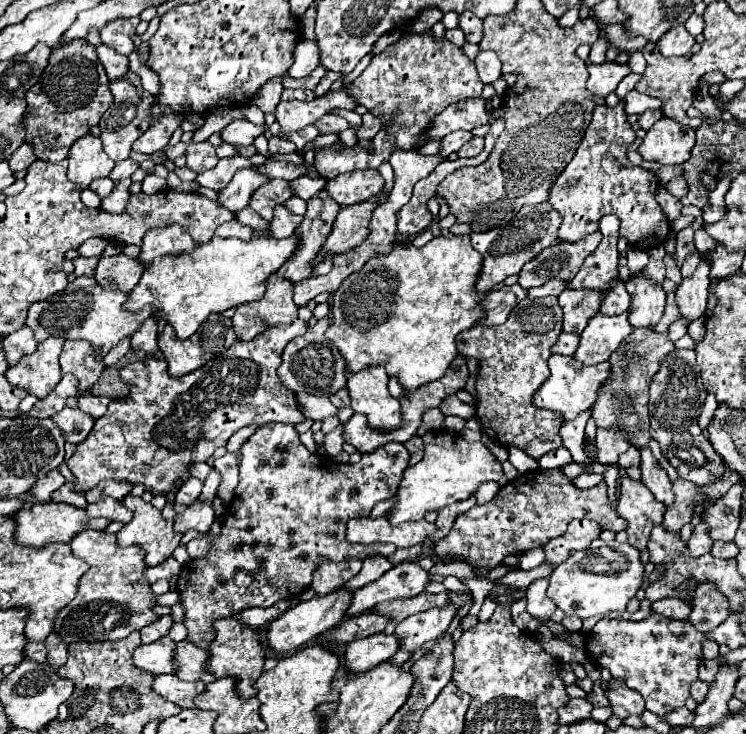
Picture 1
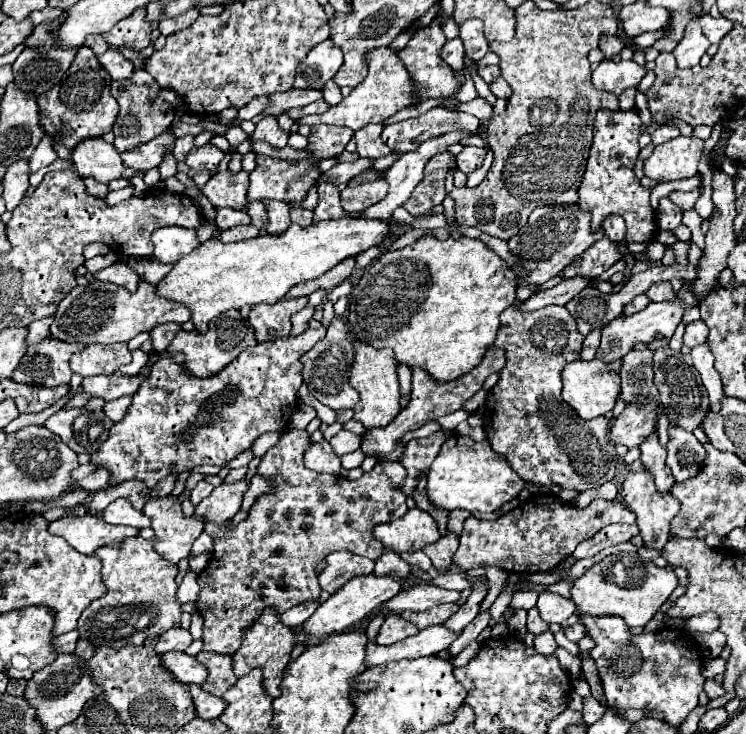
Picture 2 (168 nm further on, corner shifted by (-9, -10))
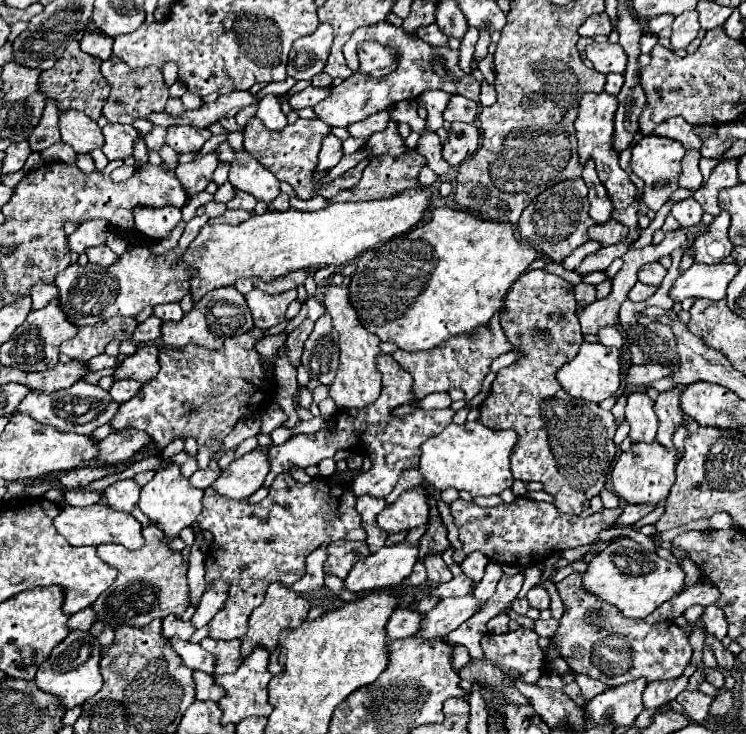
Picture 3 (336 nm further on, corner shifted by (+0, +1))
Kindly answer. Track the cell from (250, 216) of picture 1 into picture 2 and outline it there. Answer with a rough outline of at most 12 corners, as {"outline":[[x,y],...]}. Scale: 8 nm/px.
{"outline":[[218,209],[216,225],[230,229],[250,225],[248,213],[242,209]]}

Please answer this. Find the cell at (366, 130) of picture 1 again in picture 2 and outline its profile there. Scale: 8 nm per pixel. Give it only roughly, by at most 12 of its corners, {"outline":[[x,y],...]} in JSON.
{"outline":[[434,107],[416,119],[386,125],[382,139],[408,153],[456,129],[474,133],[474,115]]}

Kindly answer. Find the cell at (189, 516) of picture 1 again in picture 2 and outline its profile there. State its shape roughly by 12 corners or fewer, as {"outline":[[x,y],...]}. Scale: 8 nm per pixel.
{"outline":[[246,481],[222,483],[196,507],[206,523],[224,525],[240,511]]}

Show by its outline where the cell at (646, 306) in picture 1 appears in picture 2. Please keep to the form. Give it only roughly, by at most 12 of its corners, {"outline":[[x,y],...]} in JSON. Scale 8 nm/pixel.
{"outline":[[668,281],[646,291],[650,301],[672,301],[674,291]]}

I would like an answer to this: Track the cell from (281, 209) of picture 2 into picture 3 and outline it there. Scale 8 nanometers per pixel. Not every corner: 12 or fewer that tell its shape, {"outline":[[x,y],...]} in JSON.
{"outline":[[225,140],[215,148],[231,166],[229,182],[265,204],[279,196],[279,180],[247,150]]}

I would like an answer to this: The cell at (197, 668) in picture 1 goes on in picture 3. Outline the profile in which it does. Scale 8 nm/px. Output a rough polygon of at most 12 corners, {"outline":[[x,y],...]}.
{"outline":[[205,638],[201,646],[217,656],[215,676],[239,668],[241,640]]}

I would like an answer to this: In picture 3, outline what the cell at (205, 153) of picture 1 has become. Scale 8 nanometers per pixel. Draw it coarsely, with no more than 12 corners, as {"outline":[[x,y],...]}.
{"outline":[[169,126],[165,142],[189,154],[211,138],[207,128]]}

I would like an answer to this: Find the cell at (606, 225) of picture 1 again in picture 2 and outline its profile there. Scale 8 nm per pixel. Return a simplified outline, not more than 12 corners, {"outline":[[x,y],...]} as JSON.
{"outline":[[610,215],[602,229],[608,239],[624,243],[626,225],[622,217]]}

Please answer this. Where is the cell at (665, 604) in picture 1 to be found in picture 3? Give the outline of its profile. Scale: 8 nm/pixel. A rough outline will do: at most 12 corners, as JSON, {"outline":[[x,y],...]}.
{"outline":[[707,606],[699,619],[719,640],[727,636],[727,622],[719,606]]}

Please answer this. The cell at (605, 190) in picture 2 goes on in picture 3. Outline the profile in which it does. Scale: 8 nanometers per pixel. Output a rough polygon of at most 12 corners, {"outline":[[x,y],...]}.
{"outline":[[585,94],[575,120],[581,164],[595,162],[615,208],[637,190],[613,150],[617,98]]}

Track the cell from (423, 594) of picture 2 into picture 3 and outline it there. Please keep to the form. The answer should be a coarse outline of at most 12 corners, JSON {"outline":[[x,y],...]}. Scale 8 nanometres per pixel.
{"outline":[[459,574],[447,584],[439,584],[431,594],[437,598],[467,596],[473,580]]}

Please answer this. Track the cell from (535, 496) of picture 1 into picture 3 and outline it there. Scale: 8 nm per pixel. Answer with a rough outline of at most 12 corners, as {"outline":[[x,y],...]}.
{"outline":[[515,498],[451,508],[461,564],[479,550],[499,564],[537,566],[597,542],[621,512],[555,512]]}

